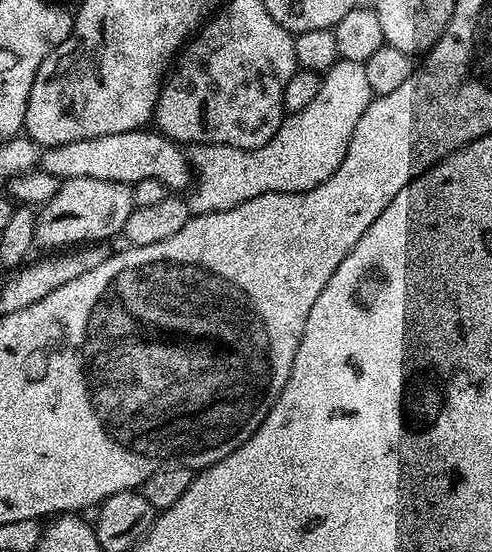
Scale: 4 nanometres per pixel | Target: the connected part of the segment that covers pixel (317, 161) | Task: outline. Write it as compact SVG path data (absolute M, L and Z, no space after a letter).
M338 59L322 76L322 85L316 98L312 98L312 102L308 102L304 110L289 113L276 130L274 137L264 146L247 150L227 144L193 145L188 155L196 183L185 197L191 213L195 216L203 216L213 212L223 212L232 210L260 194L307 192L320 186L320 182L327 180L344 162L344 154L348 154L348 142L352 142L352 130L356 130L356 122L360 122L360 114L368 110L370 101L374 97L372 86L368 86L368 73L364 70L364 64Z

